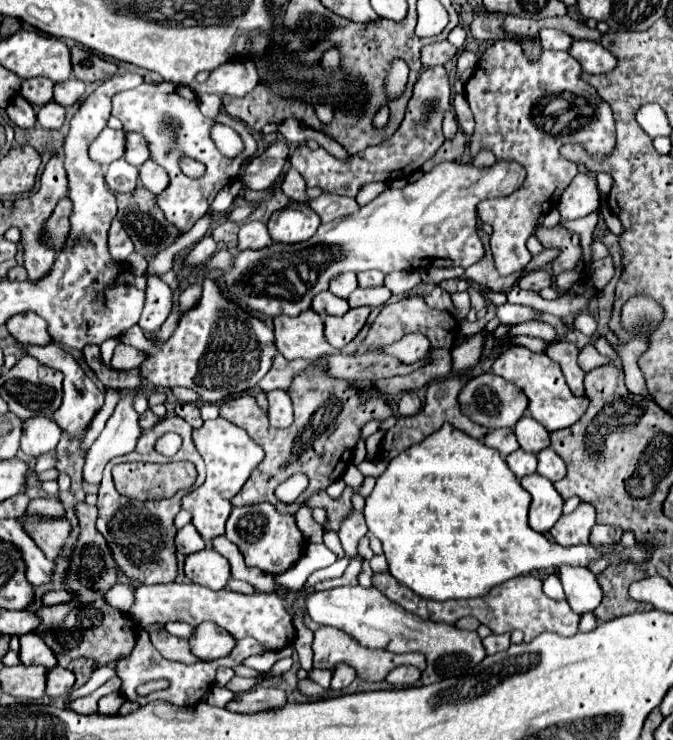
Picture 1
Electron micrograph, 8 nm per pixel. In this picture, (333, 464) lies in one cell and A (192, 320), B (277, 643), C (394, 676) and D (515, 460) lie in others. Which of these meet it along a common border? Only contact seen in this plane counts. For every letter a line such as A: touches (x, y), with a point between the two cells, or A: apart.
A: touches (235, 395)
B: apart
C: apart
D: apart

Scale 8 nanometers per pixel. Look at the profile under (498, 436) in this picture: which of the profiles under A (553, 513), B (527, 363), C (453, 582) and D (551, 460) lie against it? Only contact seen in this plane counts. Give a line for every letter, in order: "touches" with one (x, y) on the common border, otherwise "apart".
A: apart
B: apart
C: touches (494, 449)
D: apart

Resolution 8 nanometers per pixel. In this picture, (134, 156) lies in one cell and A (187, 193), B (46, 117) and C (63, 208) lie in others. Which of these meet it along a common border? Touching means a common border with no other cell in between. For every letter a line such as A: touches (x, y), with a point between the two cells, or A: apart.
A: touches (144, 137)
B: apart
C: apart

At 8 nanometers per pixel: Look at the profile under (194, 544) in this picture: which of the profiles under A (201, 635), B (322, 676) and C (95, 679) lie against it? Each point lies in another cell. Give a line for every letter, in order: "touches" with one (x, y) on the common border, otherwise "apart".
A: apart
B: apart
C: apart

